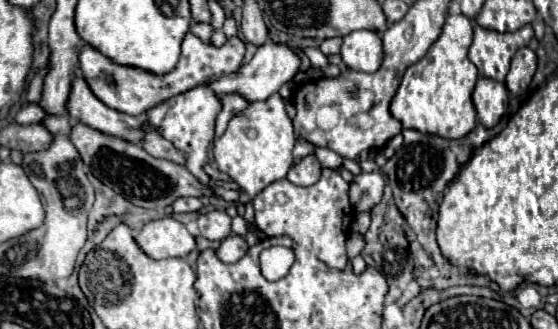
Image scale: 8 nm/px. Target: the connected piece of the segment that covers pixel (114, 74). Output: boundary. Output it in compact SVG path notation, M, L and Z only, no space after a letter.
M188 32L182 42L182 56L180 56L178 66L164 76L156 76L156 74L144 72L140 68L112 64L96 48L84 44L80 50L80 74L86 80L86 84L90 86L90 90L94 92L94 96L100 98L106 106L110 106L118 112L130 114L130 116L142 116L150 108L154 108L156 104L160 104L172 96L178 96L200 84L208 84L220 76L236 72L242 64L244 50L246 50L246 44L240 38L232 38L222 48L216 48L216 46L204 44L194 34Z

